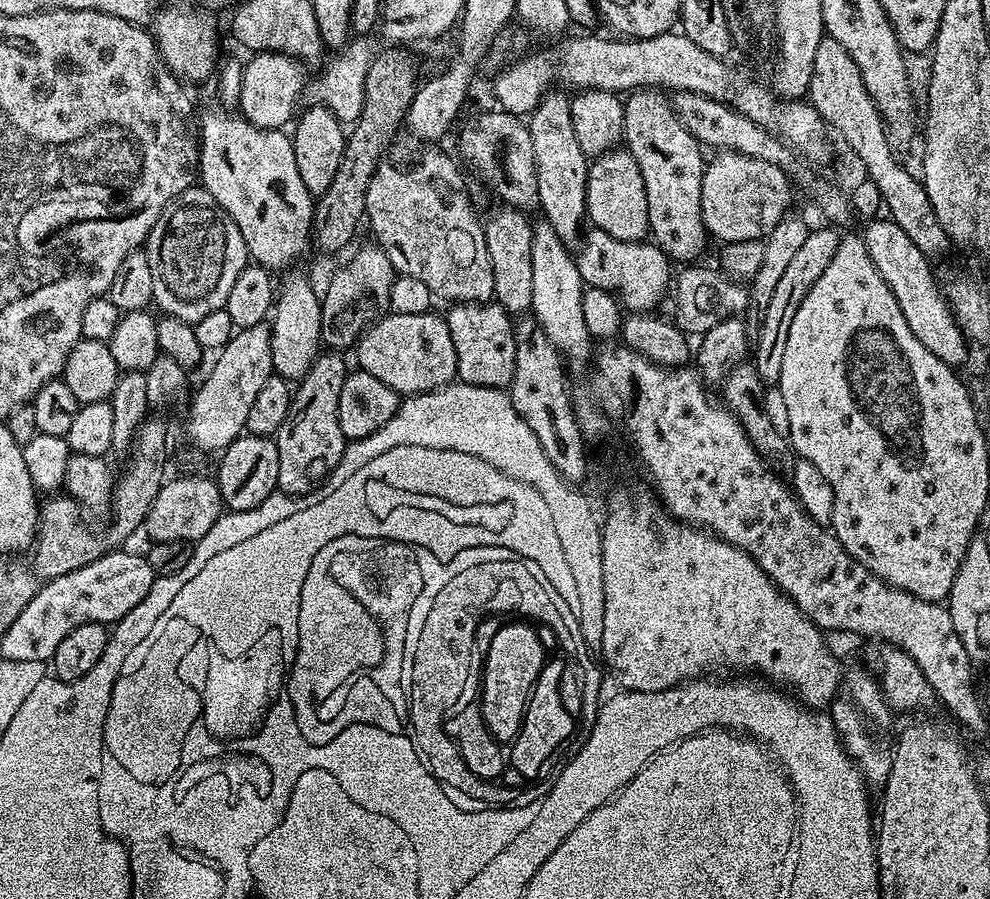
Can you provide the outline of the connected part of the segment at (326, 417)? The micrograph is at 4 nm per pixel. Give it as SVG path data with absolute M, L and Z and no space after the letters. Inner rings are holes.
M328 350L317 356L308 373L295 385L289 412L275 432L274 439L278 450L277 489L288 496L307 497L309 492L316 491L336 469L344 453L346 441L342 426L338 423L338 398L342 394L342 382L346 382L350 365L340 356L343 355L336 350Z

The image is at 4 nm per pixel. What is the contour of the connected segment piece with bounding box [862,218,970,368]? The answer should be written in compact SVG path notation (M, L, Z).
M892 219L874 220L862 232L866 250L874 262L875 269L890 287L905 315L910 330L922 346L936 358L953 368L959 368L968 358L969 341L957 324L956 316L949 307L947 297L936 282L931 261Z

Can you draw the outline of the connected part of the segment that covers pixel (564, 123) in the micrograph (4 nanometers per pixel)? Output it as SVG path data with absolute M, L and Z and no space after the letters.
M550 90L538 102L538 106L527 117L530 130L530 143L534 146L534 171L538 174L539 209L543 217L554 226L555 233L564 244L576 246L581 243L582 233L586 228L588 207L586 206L586 182L588 181L589 157L584 155L578 137L574 135L574 118L572 117L572 101L569 93Z

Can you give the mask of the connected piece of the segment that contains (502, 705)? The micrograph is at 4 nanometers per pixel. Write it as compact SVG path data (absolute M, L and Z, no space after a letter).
M514 621L514 624L501 625L496 634L486 645L486 664L484 678L480 685L486 690L484 714L498 738L510 738L518 726L520 710L524 704L524 694L534 674L545 667L544 646L533 625L526 622Z

